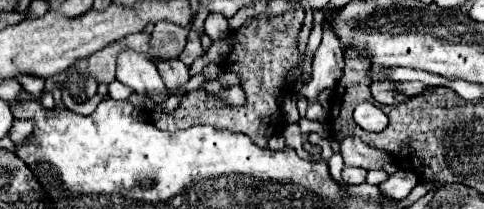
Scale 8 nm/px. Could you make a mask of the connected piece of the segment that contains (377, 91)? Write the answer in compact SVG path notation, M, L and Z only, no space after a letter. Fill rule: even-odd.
M387 79L385 81L373 81L371 83L371 93L373 93L373 99L381 105L393 105L393 103L397 105L397 103L407 99L407 95L403 95L401 91L397 93L393 89L393 83L387 81Z

